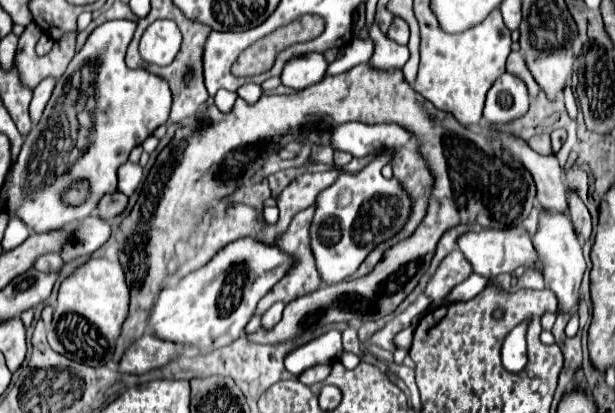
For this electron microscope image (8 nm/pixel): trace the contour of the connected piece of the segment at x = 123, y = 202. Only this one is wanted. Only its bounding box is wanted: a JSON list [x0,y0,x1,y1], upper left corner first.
[99,192,129,220]

